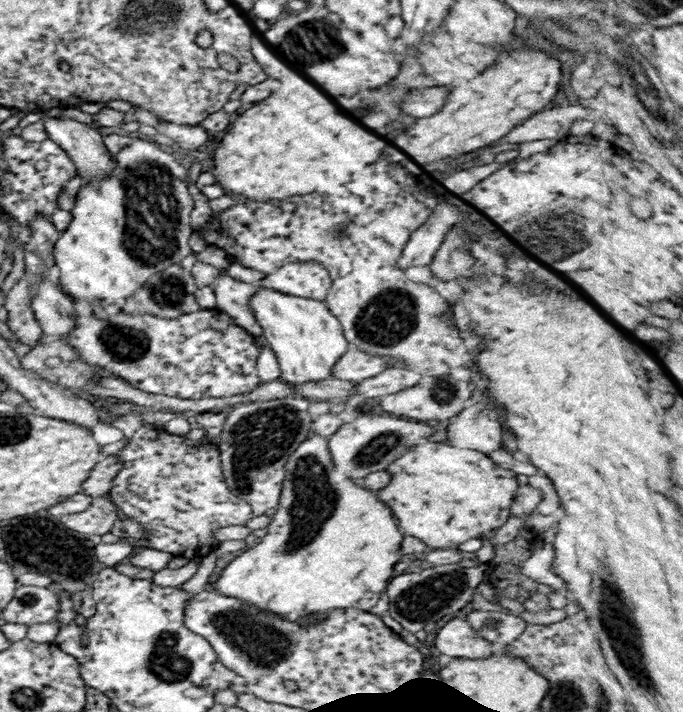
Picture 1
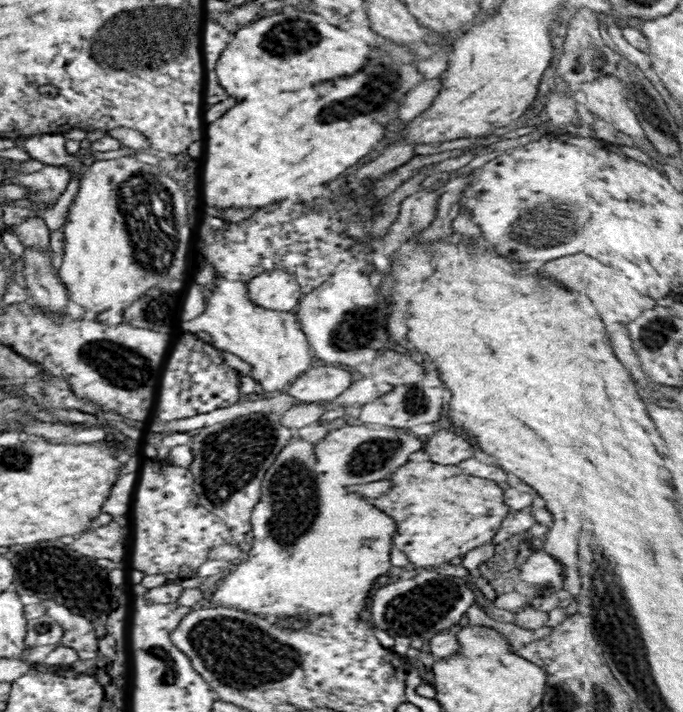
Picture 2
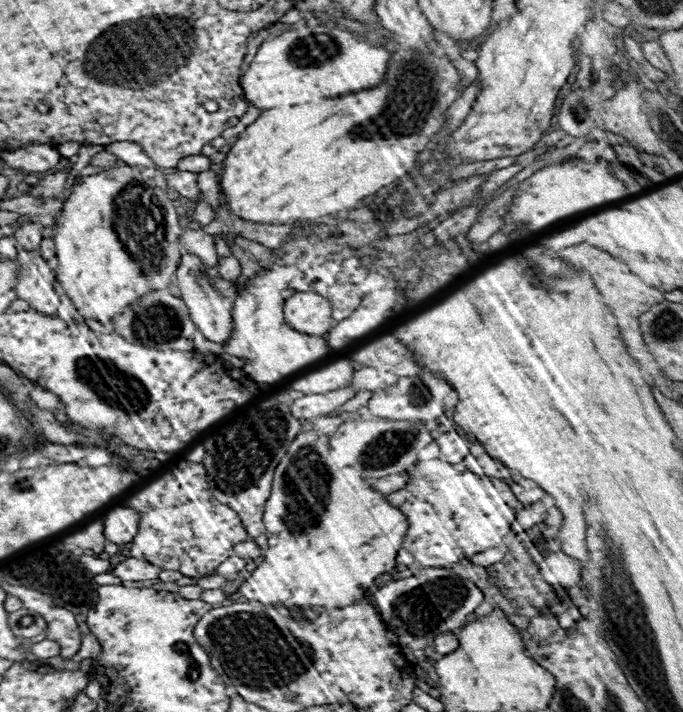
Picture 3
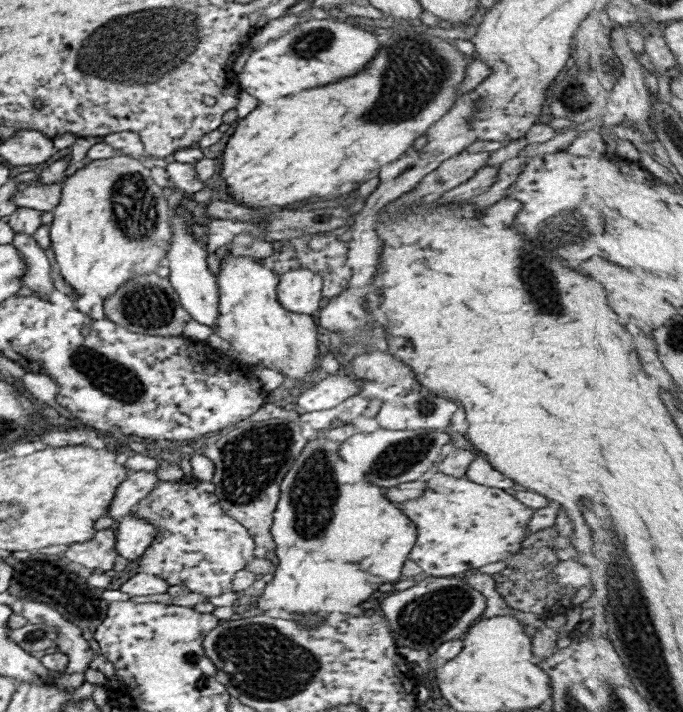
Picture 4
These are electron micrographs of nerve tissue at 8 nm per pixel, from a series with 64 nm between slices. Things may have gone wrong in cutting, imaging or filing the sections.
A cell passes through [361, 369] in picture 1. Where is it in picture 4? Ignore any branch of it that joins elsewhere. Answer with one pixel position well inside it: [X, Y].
[333, 390]

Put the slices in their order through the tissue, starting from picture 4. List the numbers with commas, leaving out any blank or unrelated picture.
4, 3, 2, 1

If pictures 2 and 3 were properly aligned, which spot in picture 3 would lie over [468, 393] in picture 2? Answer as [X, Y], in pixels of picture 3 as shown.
[475, 386]

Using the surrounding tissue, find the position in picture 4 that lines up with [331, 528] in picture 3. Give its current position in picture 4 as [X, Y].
[338, 540]

